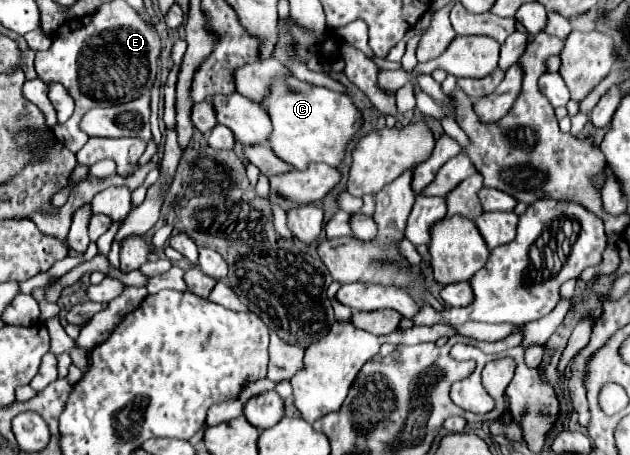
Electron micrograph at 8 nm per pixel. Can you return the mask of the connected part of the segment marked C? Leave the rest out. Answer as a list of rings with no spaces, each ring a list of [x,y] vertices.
[[[295,76],[287,82],[275,82],[263,108],[269,112],[273,122],[269,146],[295,170],[305,170],[311,162],[329,166],[343,164],[349,142],[353,142],[363,128],[363,116],[347,94],[305,84]]]

